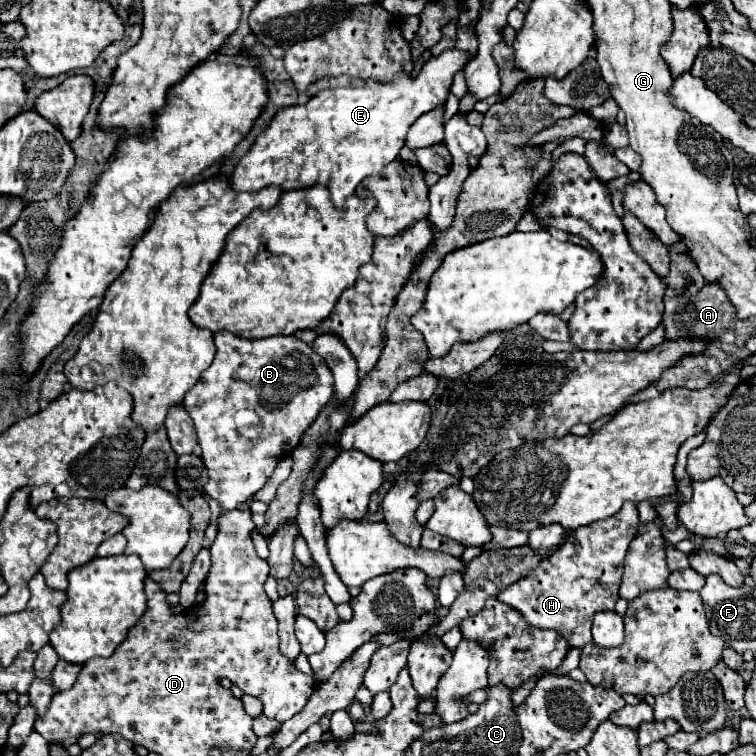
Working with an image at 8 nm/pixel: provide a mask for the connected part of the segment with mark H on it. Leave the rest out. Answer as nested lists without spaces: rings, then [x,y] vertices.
[[[624,502],[622,510],[612,518],[574,530],[572,538],[568,538],[556,554],[540,562],[532,574],[502,590],[498,600],[518,610],[528,624],[562,634],[574,648],[592,642],[590,628],[594,614],[598,610],[612,610],[620,598],[618,588],[624,568],[622,562],[632,538],[636,536],[638,522],[638,506],[634,502]]]

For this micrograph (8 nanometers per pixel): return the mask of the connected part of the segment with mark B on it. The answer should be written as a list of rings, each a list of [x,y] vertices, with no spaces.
[[[220,330],[214,334],[214,344],[214,362],[184,394],[182,404],[194,420],[198,444],[202,448],[202,462],[208,470],[204,492],[220,504],[220,514],[224,514],[228,510],[236,510],[244,502],[252,502],[254,494],[272,476],[276,464],[300,444],[308,426],[316,420],[320,410],[332,398],[332,374],[324,358],[320,358],[320,354],[316,354],[306,342],[294,336],[244,340],[232,332]]]

